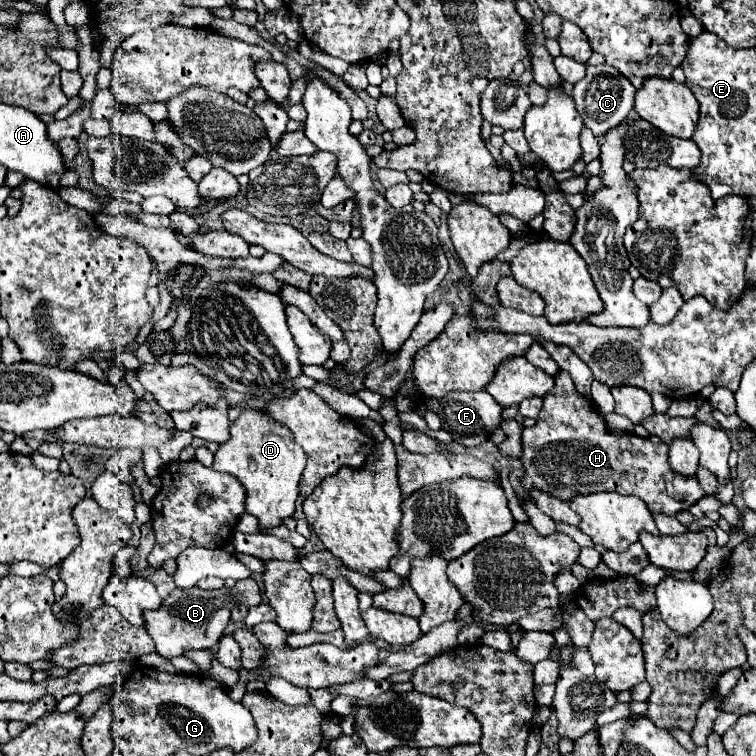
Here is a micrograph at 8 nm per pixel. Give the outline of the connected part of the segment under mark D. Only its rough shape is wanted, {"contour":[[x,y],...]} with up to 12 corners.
{"contour":[[247,408],[211,468],[247,492],[261,530],[295,512],[305,454],[289,428]]}

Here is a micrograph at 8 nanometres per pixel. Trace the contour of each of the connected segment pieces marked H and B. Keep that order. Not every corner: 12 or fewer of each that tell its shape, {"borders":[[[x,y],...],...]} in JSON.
{"borders":[[[567,372],[523,430],[529,492],[633,494],[677,516],[703,496],[665,442],[609,430]],[[253,578],[177,588],[145,628],[163,658],[217,644],[231,606],[259,606]]]}

